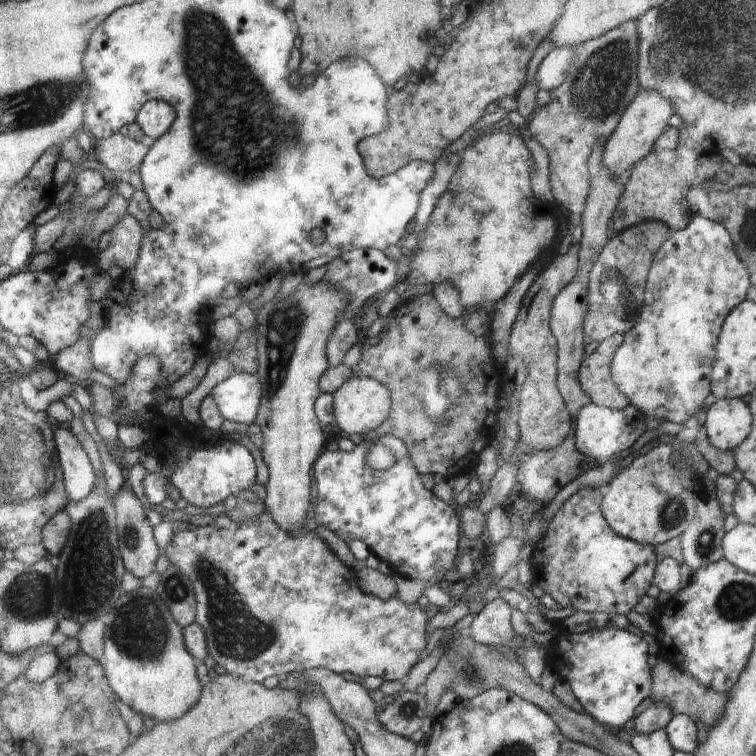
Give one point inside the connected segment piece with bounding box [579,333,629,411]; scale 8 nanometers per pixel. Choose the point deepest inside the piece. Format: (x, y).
(596, 379)

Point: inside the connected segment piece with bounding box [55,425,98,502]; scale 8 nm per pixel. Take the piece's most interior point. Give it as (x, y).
(80, 477)

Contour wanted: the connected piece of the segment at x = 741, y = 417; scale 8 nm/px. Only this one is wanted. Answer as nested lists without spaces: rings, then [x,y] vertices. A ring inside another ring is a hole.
[[[742,399],[712,400],[705,421],[709,441],[720,450],[732,451],[752,434],[753,413]]]

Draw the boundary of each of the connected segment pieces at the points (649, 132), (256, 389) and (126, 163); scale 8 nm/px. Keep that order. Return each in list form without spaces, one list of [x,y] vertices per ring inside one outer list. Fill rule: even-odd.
[[[653,90],[638,92],[636,99],[626,107],[616,130],[602,148],[602,164],[614,179],[625,178],[633,166],[653,150],[660,136],[669,131],[668,120],[673,114],[672,102],[667,101],[659,92]]]
[[[236,373],[217,384],[211,394],[225,420],[250,425],[261,404],[261,380],[254,373]]]
[[[114,133],[105,139],[94,140],[93,158],[108,167],[115,176],[127,176],[137,171],[149,152],[149,141],[137,141],[130,136]]]

